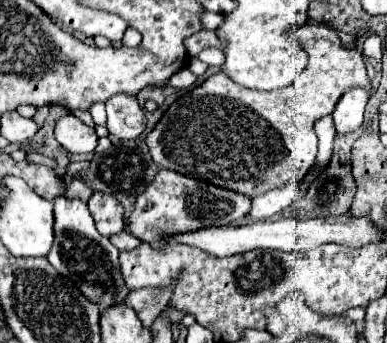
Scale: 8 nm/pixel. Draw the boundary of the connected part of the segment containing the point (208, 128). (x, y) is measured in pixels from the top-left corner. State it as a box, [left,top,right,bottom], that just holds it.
[147,24,371,198]

